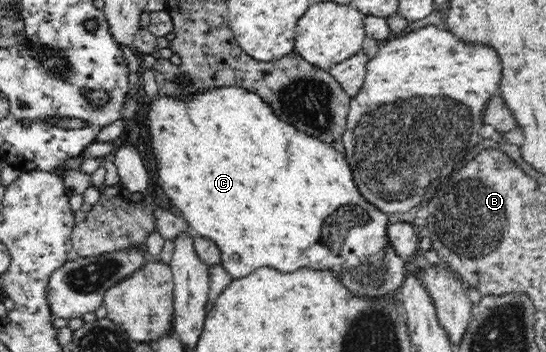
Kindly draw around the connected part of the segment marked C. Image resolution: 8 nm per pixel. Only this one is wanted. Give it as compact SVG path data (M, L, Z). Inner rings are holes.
M209 87L202 91L192 92L183 98L158 94L158 96L146 100L146 102L147 134L149 134L147 142L149 142L149 156L155 164L157 186L163 189L165 196L179 209L195 236L213 239L217 243L217 246L221 249L221 264L233 278L247 276L261 267L273 267L281 272L295 272L301 267L331 268L331 266L339 266L339 268L333 268L333 270L341 272L341 266L345 266L343 268L343 282L353 294L376 297L397 292L400 282L404 279L403 270L405 270L405 267L403 268L403 264L399 264L401 274L399 272L389 274L389 262L383 259L383 256L387 254L385 248L389 248L386 235L389 226L387 216L361 196L354 183L352 170L348 166L346 157L339 154L331 144L325 144L325 142L297 130L297 127L293 124L287 124L287 122L279 120L279 116L273 114L273 108L265 102L263 97L243 87Z

